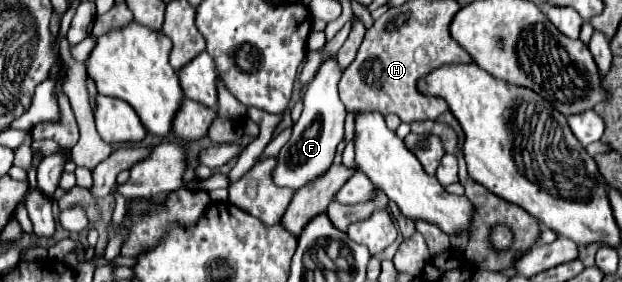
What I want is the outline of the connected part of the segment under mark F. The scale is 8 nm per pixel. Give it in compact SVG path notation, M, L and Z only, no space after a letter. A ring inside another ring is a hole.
M329 59L317 73L317 77L309 83L309 89L303 97L303 113L299 121L293 125L291 139L281 147L277 155L277 165L271 173L273 183L277 187L289 187L289 189L301 189L321 175L333 165L333 157L337 151L337 145L343 141L343 125L347 117L347 109L343 107L337 83L341 79L341 71L337 65L333 65L333 59Z

